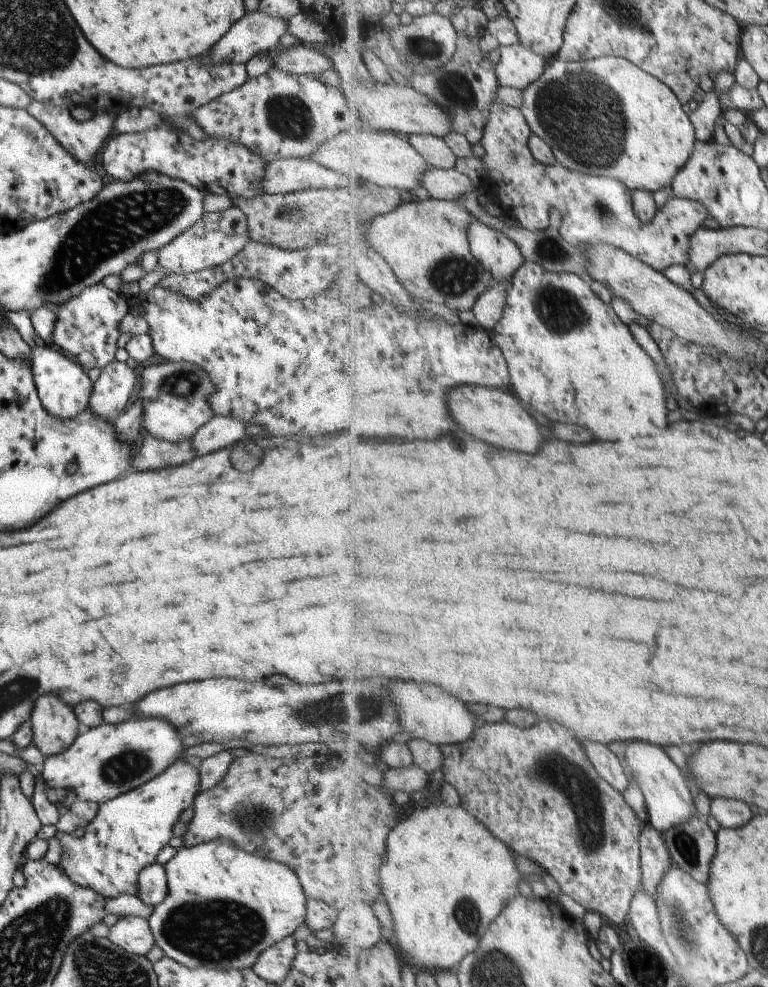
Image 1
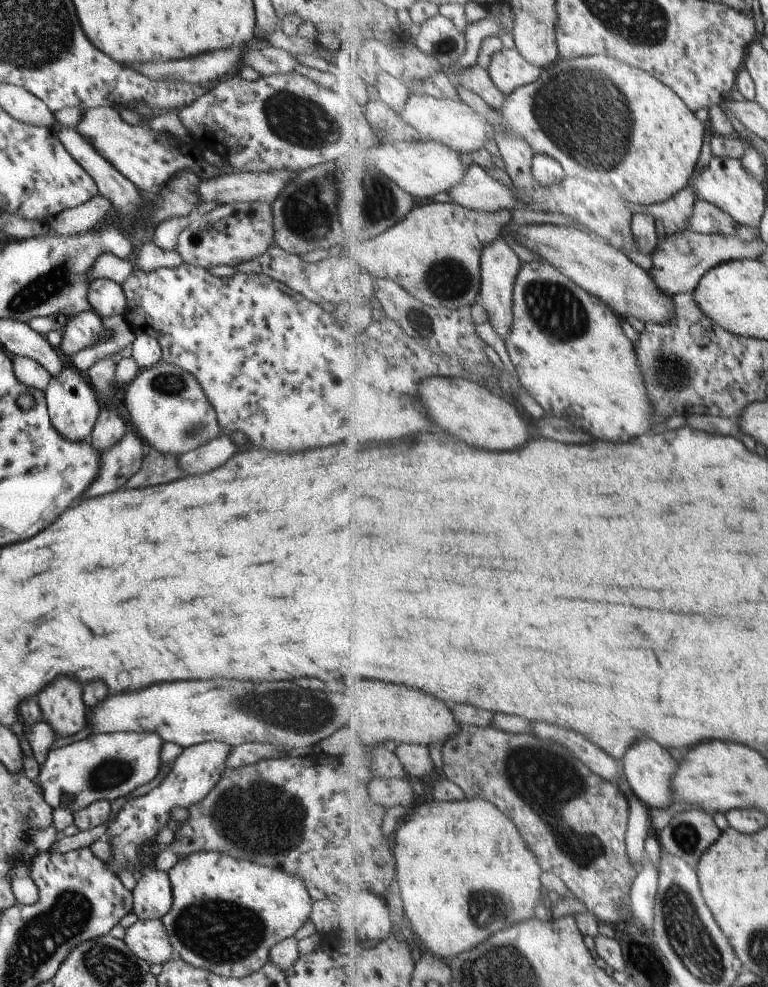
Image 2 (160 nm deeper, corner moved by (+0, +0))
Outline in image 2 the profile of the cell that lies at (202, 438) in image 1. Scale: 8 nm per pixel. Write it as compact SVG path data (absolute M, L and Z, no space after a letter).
M221 433L207 444L180 454L175 459L183 474L201 474L201 470L203 472L215 470L215 466L227 462L227 458L231 458L233 454L235 454L235 444L231 444L228 434Z

